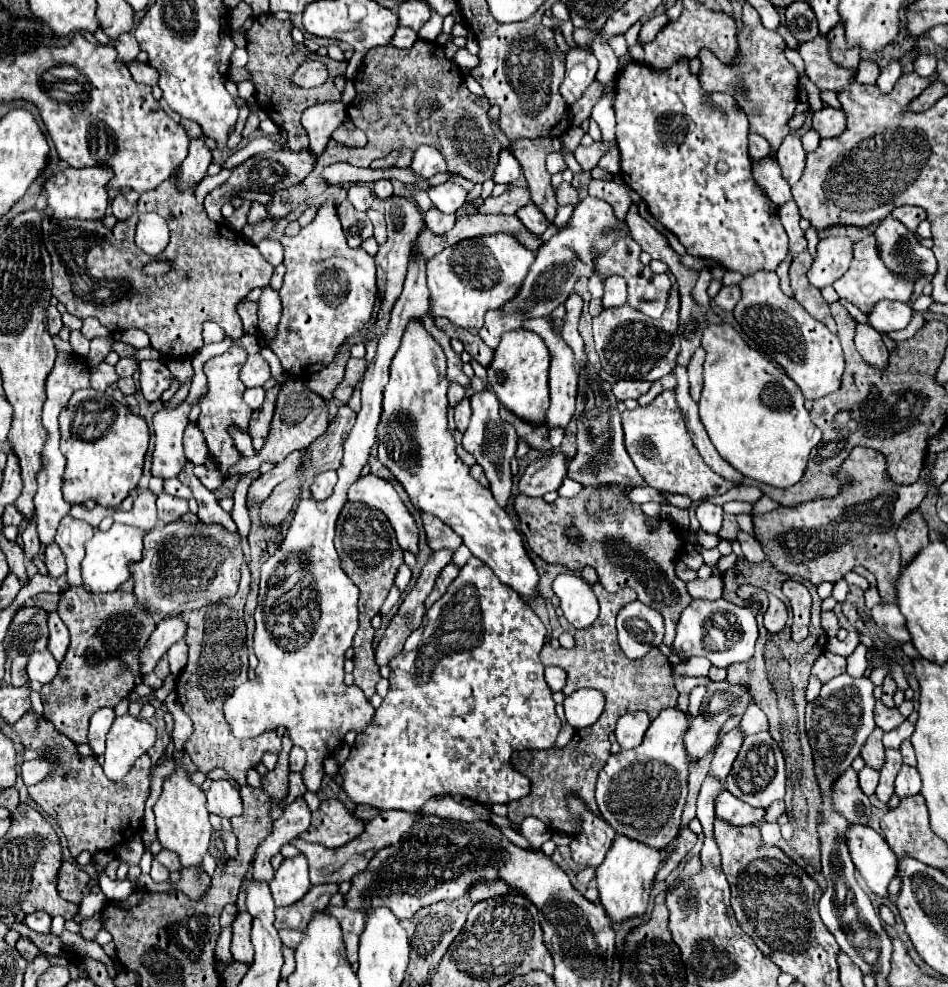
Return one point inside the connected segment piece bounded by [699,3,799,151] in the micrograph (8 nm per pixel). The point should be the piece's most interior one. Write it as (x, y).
(764, 83)

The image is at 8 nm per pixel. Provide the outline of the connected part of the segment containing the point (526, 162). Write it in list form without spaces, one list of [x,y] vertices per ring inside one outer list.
[[[557,137],[515,139],[509,145],[509,153],[513,153],[523,167],[523,175],[531,191],[531,201],[537,203],[537,207],[541,207],[541,211],[549,221],[553,221],[557,213],[557,201],[555,201],[551,176],[546,170],[545,157],[553,151],[559,151],[560,148],[560,140]]]

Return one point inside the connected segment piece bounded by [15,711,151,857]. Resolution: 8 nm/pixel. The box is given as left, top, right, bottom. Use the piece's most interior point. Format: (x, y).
(96, 814)

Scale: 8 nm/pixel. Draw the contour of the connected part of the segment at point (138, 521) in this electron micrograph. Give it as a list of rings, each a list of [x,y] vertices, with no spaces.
[[[137,489],[135,491],[135,503],[133,509],[123,513],[115,511],[113,519],[117,523],[125,523],[143,531],[151,531],[157,525],[157,509],[155,509],[155,495],[149,489]]]

